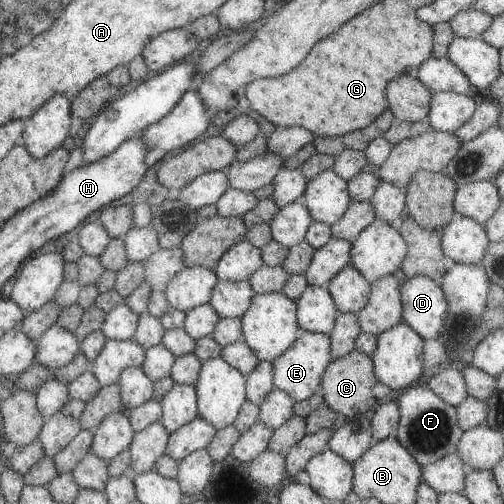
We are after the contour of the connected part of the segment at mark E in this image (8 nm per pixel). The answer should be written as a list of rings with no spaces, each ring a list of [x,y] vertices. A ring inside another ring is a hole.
[[[304,331],[293,344],[272,360],[272,384],[274,389],[289,395],[294,401],[302,401],[318,391],[321,374],[331,362],[329,335]]]

